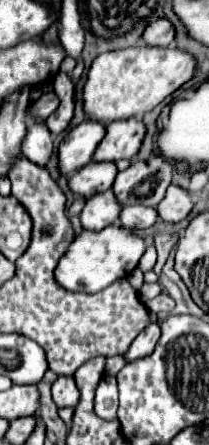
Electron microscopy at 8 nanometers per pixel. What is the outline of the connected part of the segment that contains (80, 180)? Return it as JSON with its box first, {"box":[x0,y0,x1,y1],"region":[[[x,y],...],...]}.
{"box":[69,162,117,200],"region":[[[89,162],[69,178],[69,190],[87,200],[99,190],[109,190],[115,176],[117,166],[113,162]]]}

